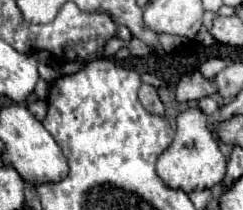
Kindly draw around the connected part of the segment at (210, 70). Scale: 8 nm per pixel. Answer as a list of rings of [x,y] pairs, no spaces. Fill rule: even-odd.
[[[213,57],[213,59],[207,59],[203,65],[201,65],[201,73],[203,73],[203,77],[205,79],[213,79],[219,71],[223,71],[227,67],[227,61],[221,61],[221,59],[217,59],[217,57]]]

